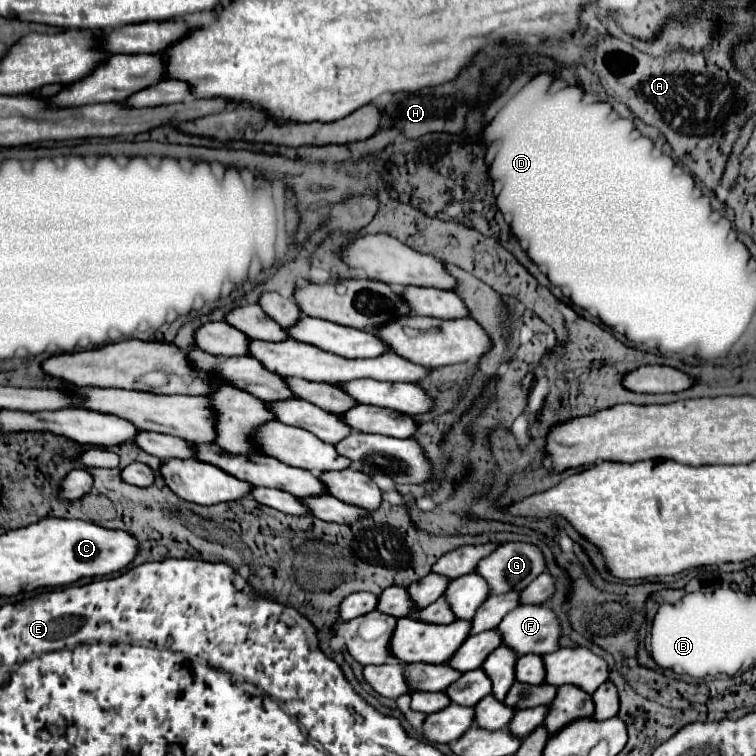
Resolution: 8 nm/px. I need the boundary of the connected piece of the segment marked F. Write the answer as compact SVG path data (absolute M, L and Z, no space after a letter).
M520 605L514 611L510 611L502 623L496 627L498 633L502 635L502 645L510 647L516 657L534 653L534 655L546 655L558 649L558 639L560 639L560 623L552 609L544 605Z

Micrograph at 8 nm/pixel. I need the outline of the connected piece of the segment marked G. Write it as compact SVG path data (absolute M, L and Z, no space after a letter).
M506 543L484 557L474 573L488 583L490 597L506 591L522 591L540 573L544 573L544 555L530 543Z

